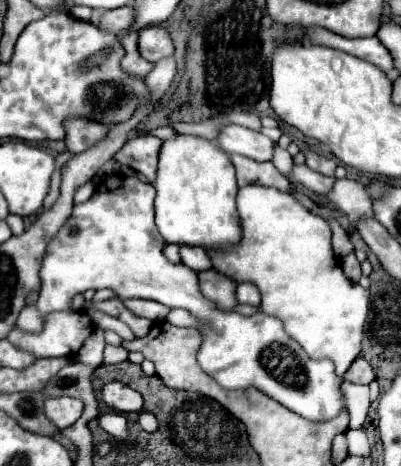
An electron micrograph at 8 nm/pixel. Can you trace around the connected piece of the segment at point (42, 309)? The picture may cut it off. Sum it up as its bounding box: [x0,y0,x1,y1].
[16,175,344,420]

